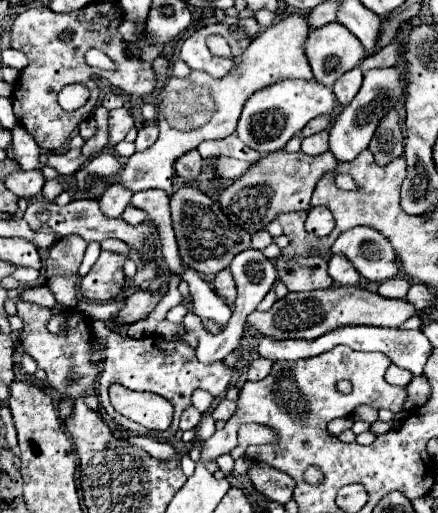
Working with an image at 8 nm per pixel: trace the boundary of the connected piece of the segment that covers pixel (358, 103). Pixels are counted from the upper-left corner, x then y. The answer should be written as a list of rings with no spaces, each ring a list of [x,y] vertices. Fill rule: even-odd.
[[[380,68],[380,70],[366,70],[364,72],[364,82],[360,92],[354,96],[354,100],[342,110],[342,114],[336,118],[336,122],[332,124],[334,128],[330,128],[330,152],[340,160],[340,162],[350,162],[354,160],[362,150],[368,148],[380,120],[384,118],[384,114],[388,114],[388,110],[392,110],[396,104],[404,102],[406,98],[406,80],[400,76],[400,82],[396,84],[396,74],[398,68]],[[396,84],[396,86],[392,86]],[[334,130],[334,134],[332,134]]]

